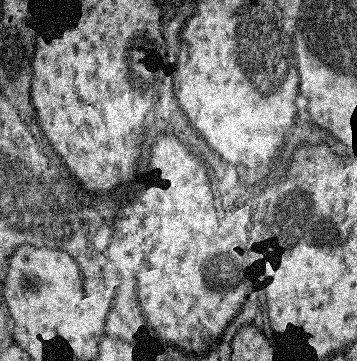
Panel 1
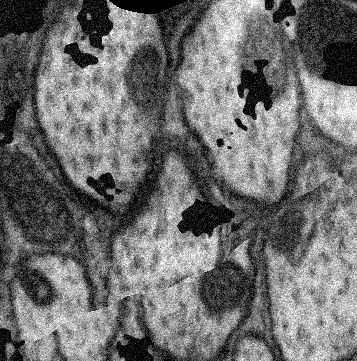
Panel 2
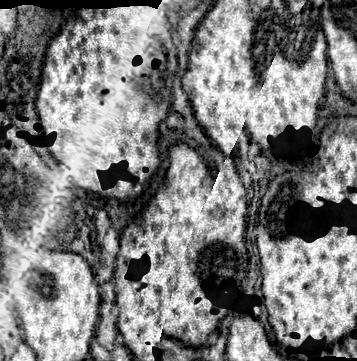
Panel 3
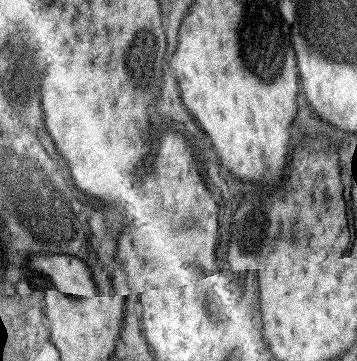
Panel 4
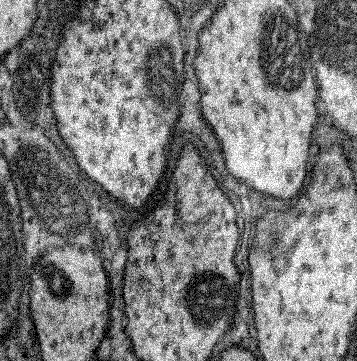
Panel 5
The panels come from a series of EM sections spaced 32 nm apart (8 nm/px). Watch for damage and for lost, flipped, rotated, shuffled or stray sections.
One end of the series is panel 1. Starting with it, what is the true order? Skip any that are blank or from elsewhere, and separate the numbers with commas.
1, 3, 4, 2, 5

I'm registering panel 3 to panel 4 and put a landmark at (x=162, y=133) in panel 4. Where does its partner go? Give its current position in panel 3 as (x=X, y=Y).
(x=175, y=149)

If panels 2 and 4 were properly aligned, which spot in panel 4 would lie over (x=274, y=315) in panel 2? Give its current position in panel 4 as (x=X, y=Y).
(x=266, y=313)

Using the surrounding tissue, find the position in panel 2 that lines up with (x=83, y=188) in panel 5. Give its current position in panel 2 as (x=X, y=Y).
(x=67, y=196)

